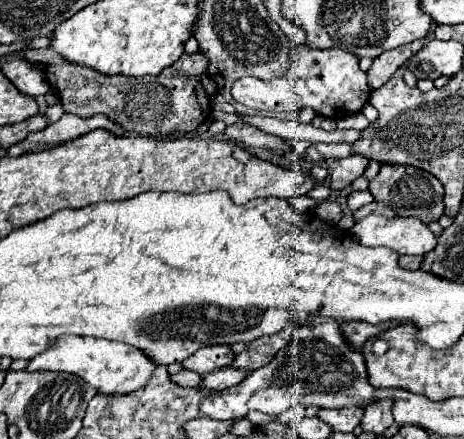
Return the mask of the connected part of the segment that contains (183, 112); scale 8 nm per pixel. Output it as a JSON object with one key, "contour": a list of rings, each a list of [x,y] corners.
{"contour":[[[39,48],[39,50],[27,50],[25,58],[29,62],[39,60],[45,66],[47,78],[49,82],[55,86],[55,90],[59,92],[59,98],[65,106],[65,112],[69,114],[77,114],[81,118],[91,118],[95,114],[105,114],[107,118],[111,118],[113,122],[121,124],[129,134],[139,134],[139,136],[185,136],[189,132],[195,132],[195,128],[205,120],[207,112],[209,112],[209,104],[207,108],[201,106],[199,98],[197,98],[197,90],[199,90],[199,80],[197,78],[189,78],[189,76],[181,76],[177,74],[173,68],[163,70],[159,76],[143,76],[143,78],[131,78],[131,76],[107,76],[101,72],[95,72],[93,68],[81,66],[81,64],[73,64],[65,58],[61,58],[55,50],[51,48]]]}

